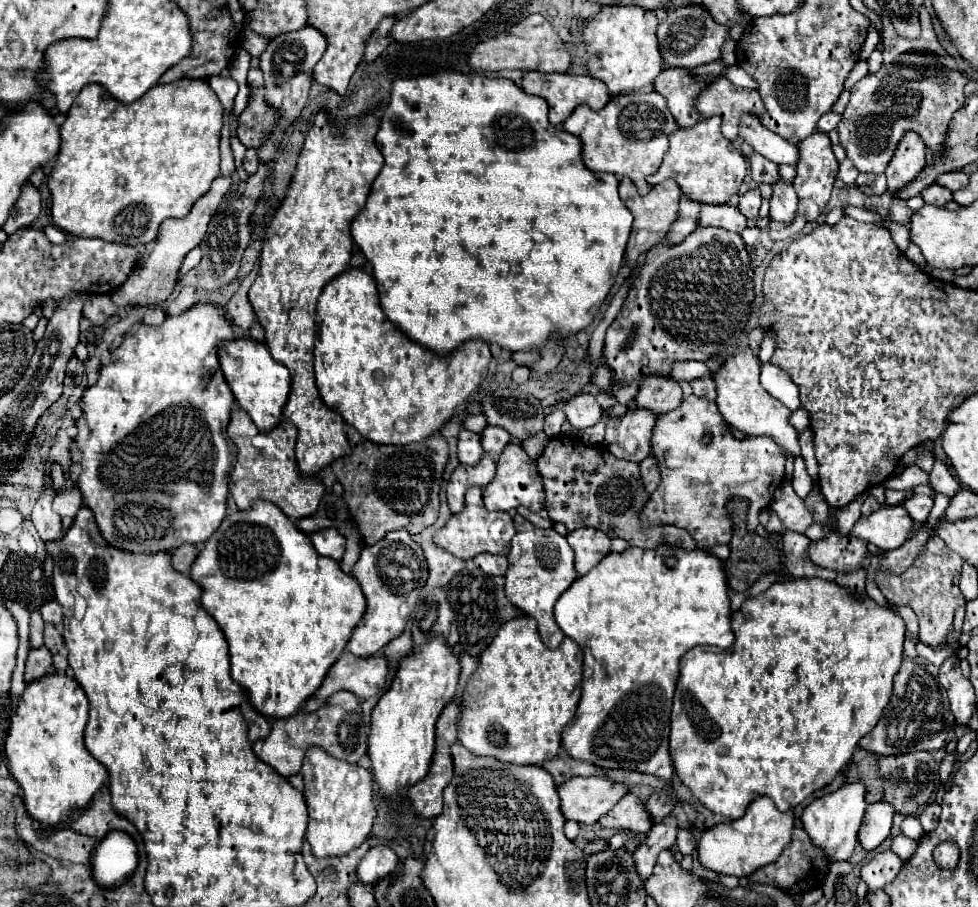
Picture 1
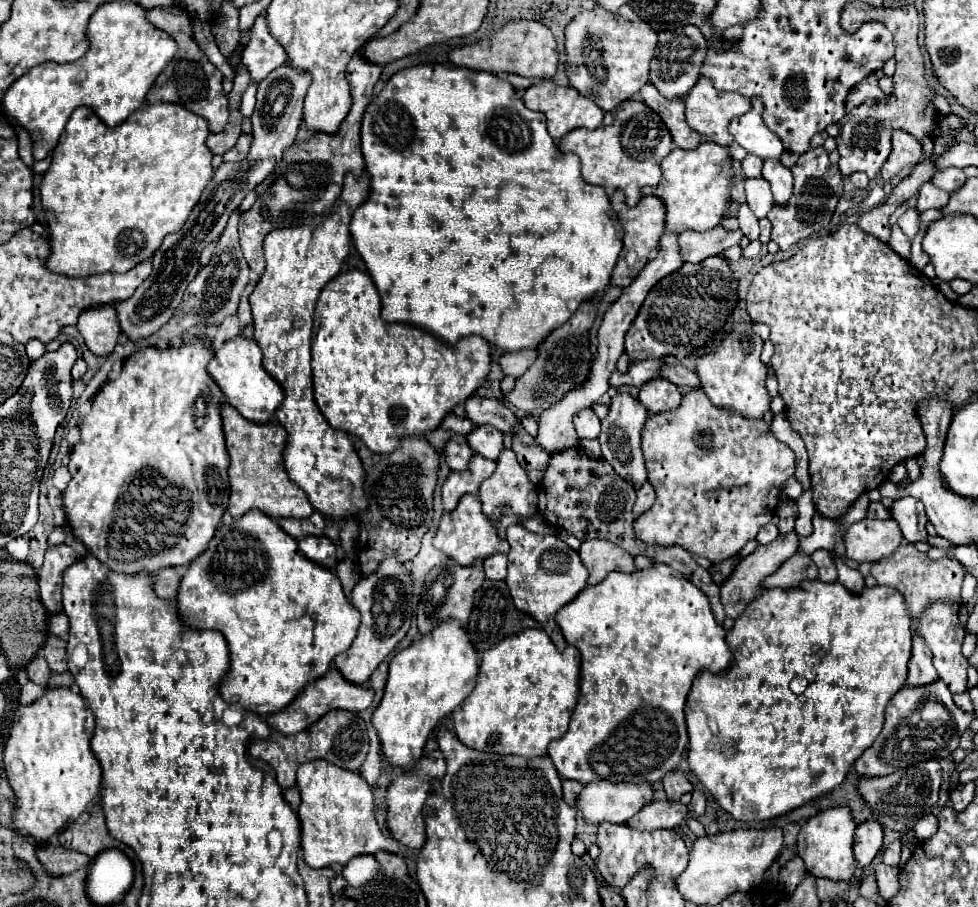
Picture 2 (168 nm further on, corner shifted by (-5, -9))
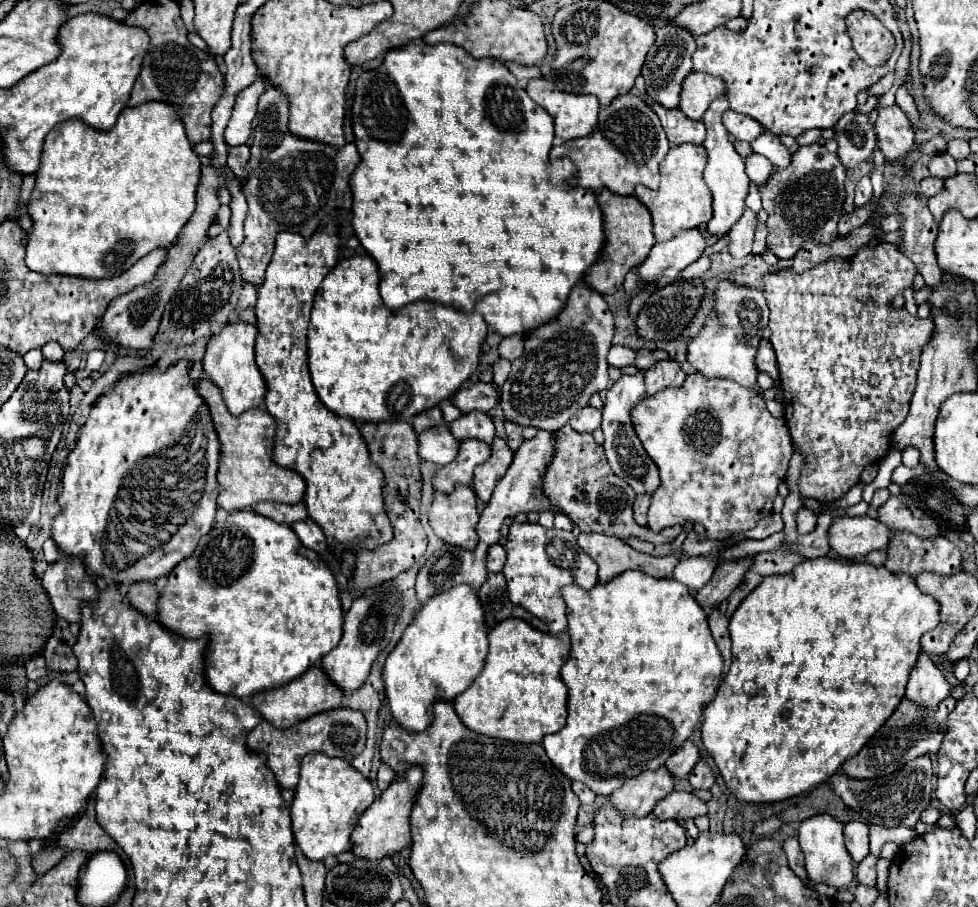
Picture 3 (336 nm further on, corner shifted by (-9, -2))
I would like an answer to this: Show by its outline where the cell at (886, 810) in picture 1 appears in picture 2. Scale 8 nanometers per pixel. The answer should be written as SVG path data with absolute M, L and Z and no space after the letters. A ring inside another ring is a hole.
M866 820L860 826L856 826L856 834L854 834L854 858L856 862L866 868L874 856L880 852L882 848L882 826L874 820Z

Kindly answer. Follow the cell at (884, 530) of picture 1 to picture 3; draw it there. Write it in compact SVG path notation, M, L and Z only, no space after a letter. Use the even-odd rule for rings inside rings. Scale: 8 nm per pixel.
M870 515L836 517L828 535L832 551L850 559L862 559L872 551L886 549L890 543L890 529Z

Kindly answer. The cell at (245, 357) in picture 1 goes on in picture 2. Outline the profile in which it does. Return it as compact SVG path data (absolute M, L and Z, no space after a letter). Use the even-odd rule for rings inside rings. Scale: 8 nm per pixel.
M236 336L224 342L224 346L218 348L214 352L214 358L208 362L208 374L226 396L226 402L250 422L270 422L274 418L276 406L284 400L280 384L276 384L276 380L262 368L262 352L256 340L244 336Z

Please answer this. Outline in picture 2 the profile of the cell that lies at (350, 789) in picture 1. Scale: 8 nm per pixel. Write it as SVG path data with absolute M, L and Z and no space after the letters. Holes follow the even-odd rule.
M310 760L298 768L300 806L300 848L310 868L326 868L330 864L346 864L354 856L374 854L376 850L398 852L400 844L386 838L374 818L372 788L358 772L338 768L326 760Z

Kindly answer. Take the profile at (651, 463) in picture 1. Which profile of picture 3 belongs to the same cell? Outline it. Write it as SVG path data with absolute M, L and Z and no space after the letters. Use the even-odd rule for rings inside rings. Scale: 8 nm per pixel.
M650 493L638 495L634 503L634 519L638 525L646 525L646 511L650 507Z

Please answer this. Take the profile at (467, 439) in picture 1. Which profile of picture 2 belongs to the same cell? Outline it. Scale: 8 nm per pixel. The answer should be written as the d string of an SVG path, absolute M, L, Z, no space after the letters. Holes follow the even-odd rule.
M452 436L444 446L444 458L450 470L466 470L472 458L472 450L462 436Z

